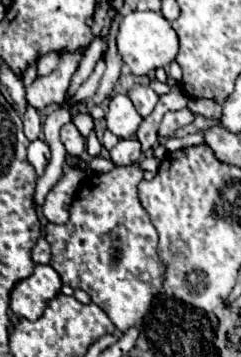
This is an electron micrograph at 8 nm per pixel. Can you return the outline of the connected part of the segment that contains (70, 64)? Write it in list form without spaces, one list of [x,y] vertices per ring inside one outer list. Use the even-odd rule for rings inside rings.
[[[79,50],[79,54],[63,54],[55,72],[43,78],[35,78],[35,82],[27,90],[27,100],[31,102],[31,106],[41,110],[53,102],[63,102],[65,92],[69,88],[69,80],[77,70],[83,54],[85,50]]]

